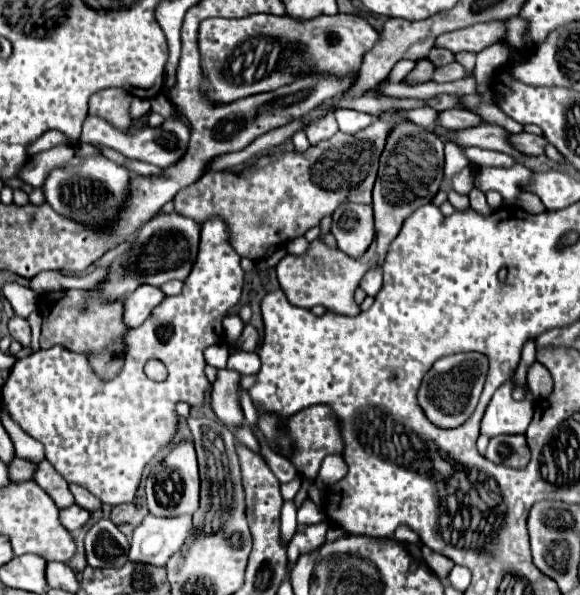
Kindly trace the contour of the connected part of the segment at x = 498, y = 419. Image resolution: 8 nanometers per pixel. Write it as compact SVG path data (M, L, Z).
M505 382L493 394L481 422L481 434L493 438L501 434L525 434L533 418L533 396L527 394L523 402L511 398L513 382Z

